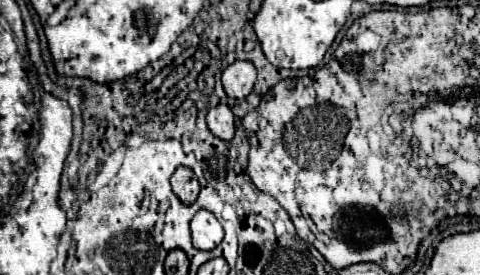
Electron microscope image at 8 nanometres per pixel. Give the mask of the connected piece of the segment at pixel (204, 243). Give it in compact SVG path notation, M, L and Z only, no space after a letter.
M199 211L191 221L191 235L193 247L201 251L215 249L223 239L223 227L209 211Z

